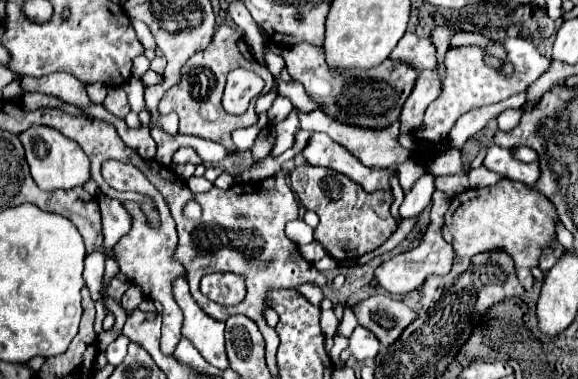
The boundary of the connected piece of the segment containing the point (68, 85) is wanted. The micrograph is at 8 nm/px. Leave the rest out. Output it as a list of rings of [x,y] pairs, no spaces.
[[[54,73],[48,77],[20,77],[20,85],[28,93],[44,93],[44,95],[56,95],[64,99],[66,103],[86,107],[90,105],[90,99],[86,95],[86,89],[82,83],[78,83],[68,73]]]

